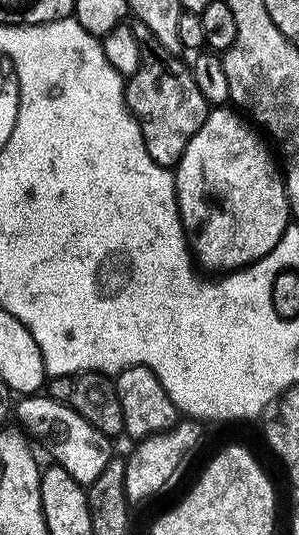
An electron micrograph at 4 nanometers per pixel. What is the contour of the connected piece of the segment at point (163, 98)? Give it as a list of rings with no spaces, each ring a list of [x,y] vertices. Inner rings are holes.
[[[143,25],[137,26],[136,39],[145,48],[136,75],[125,78],[126,105],[142,126],[148,155],[152,155],[157,165],[174,167],[184,155],[188,143],[192,143],[192,135],[204,127],[204,119],[212,107],[204,95],[200,95],[200,87],[196,87],[196,79],[190,74],[190,65],[182,62],[181,56],[155,44],[152,31]]]

